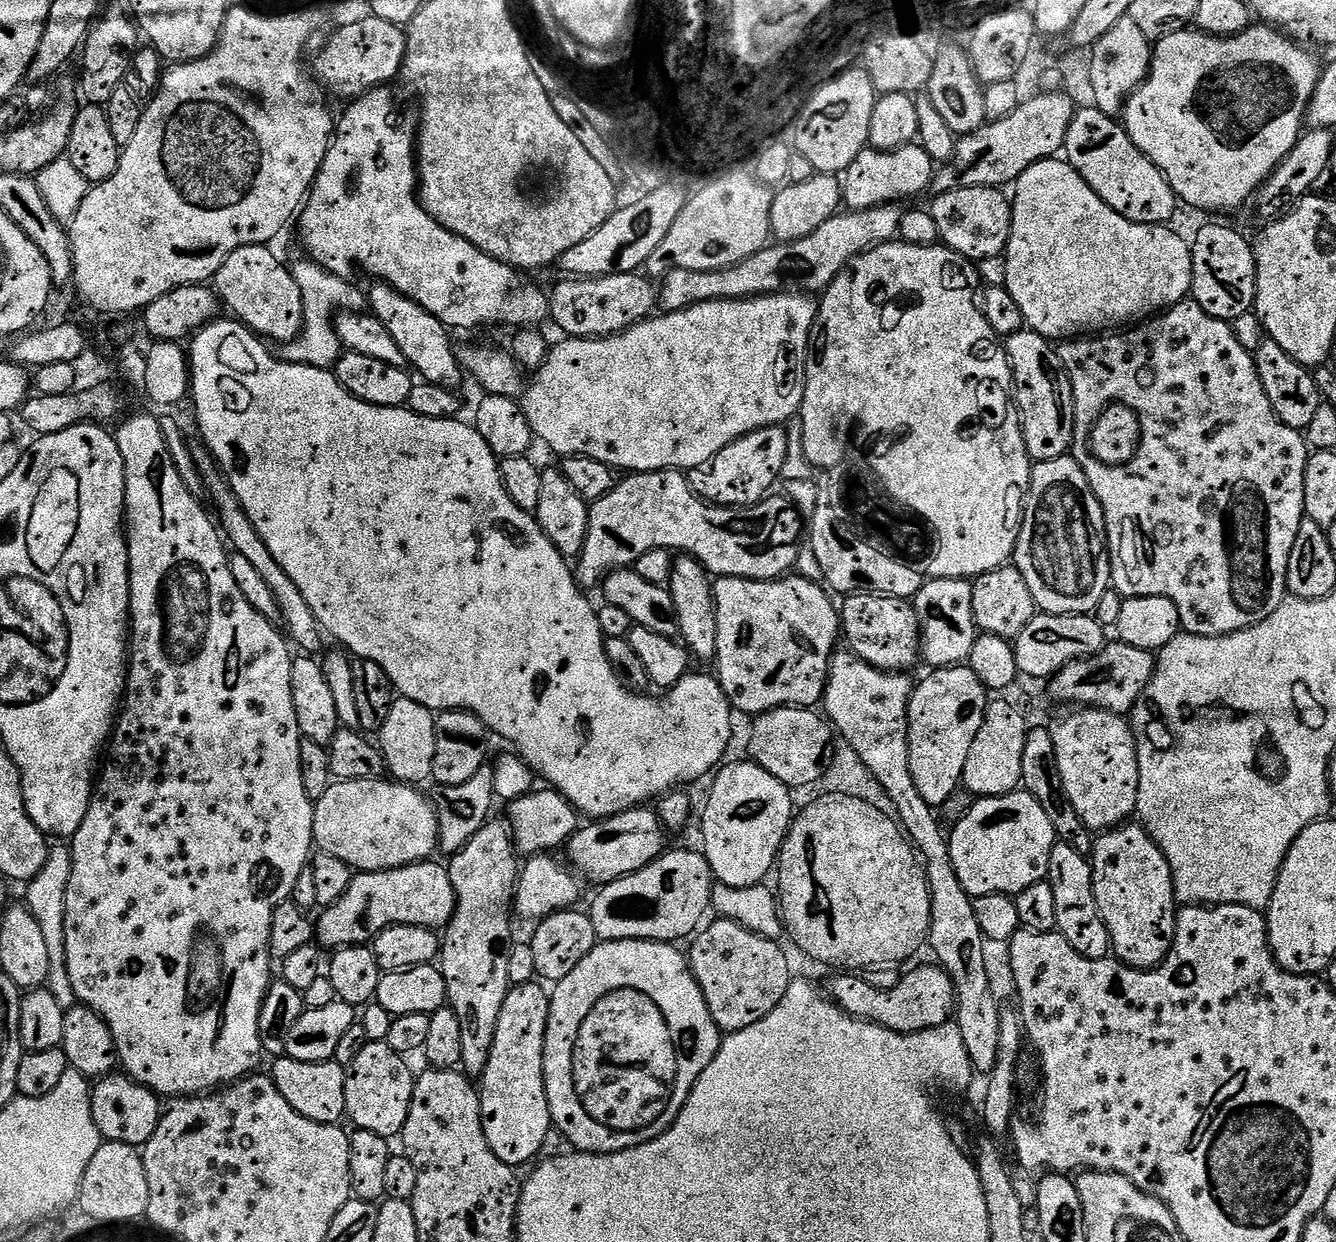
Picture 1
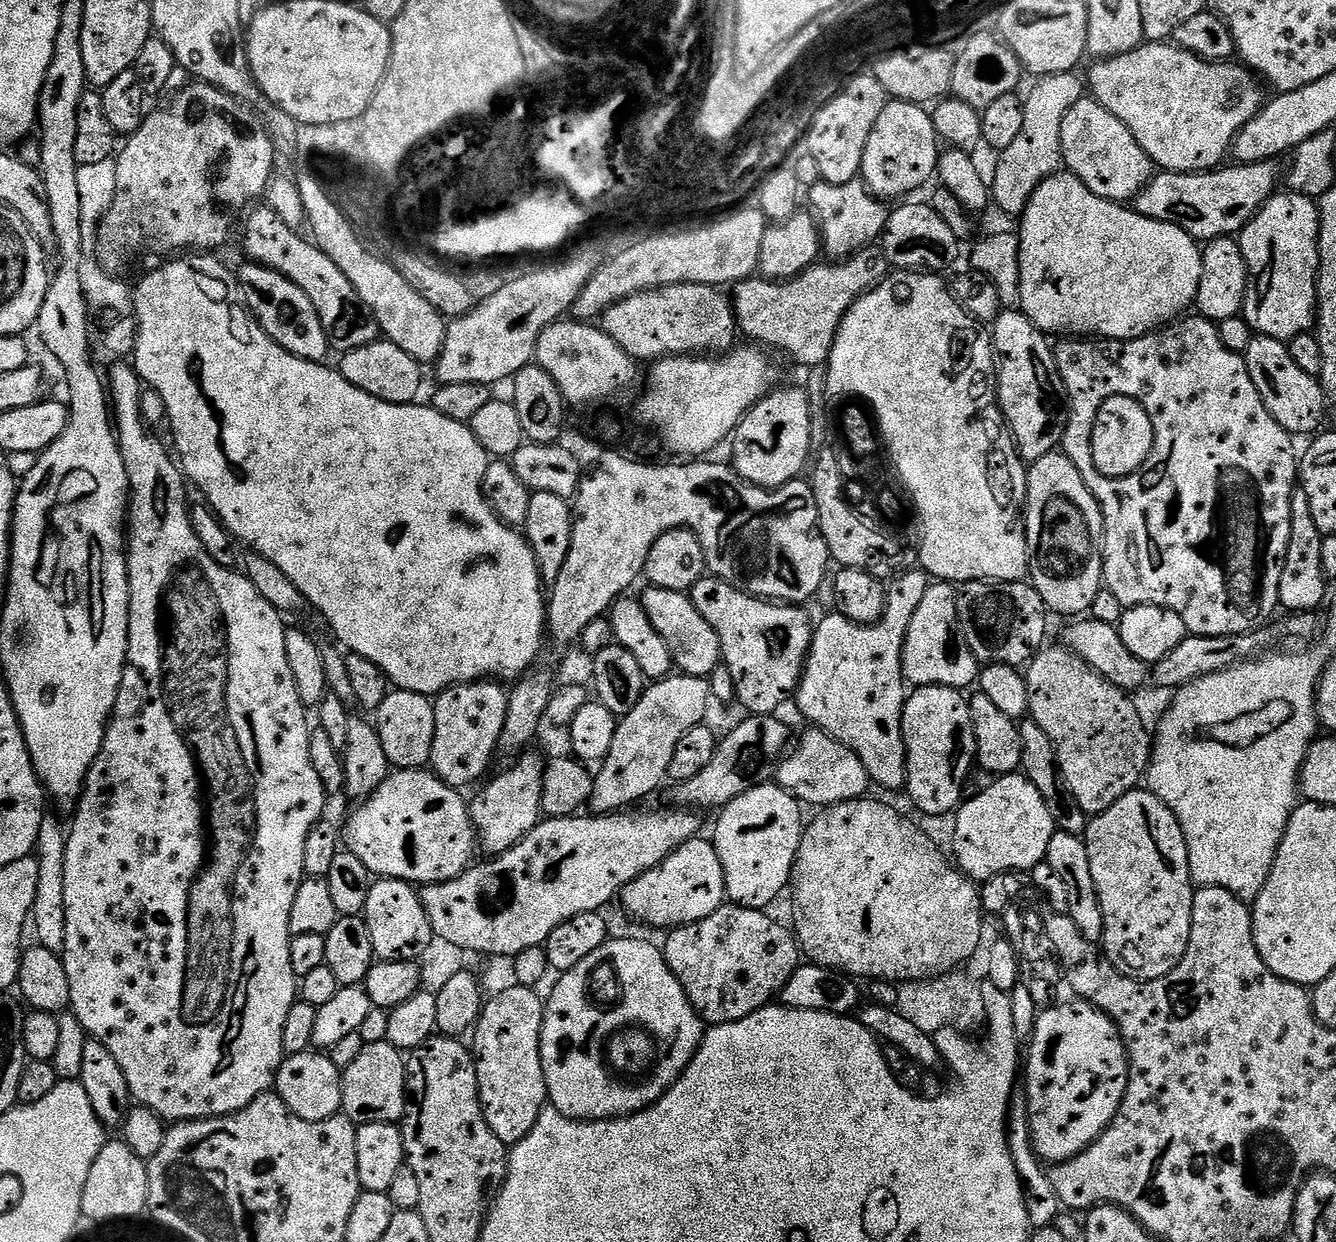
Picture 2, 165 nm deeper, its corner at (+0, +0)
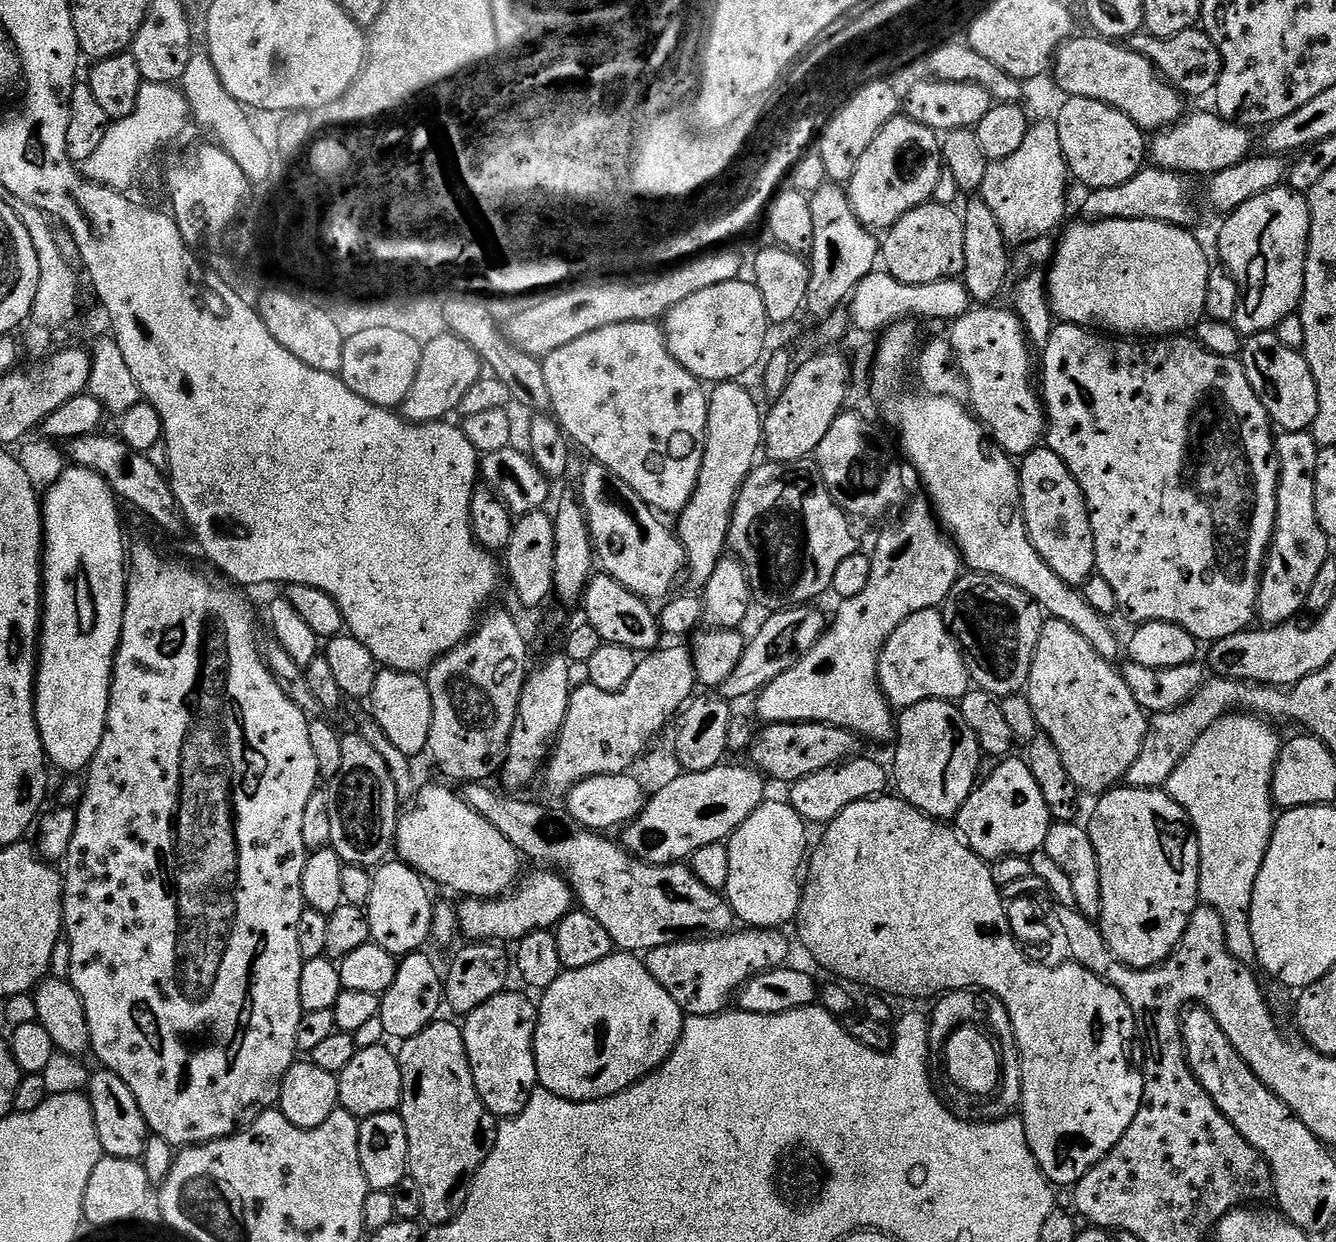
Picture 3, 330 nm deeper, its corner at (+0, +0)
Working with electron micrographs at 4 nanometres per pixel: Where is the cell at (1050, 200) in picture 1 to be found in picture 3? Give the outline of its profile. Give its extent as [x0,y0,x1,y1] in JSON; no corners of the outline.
[1046,220,1210,338]

